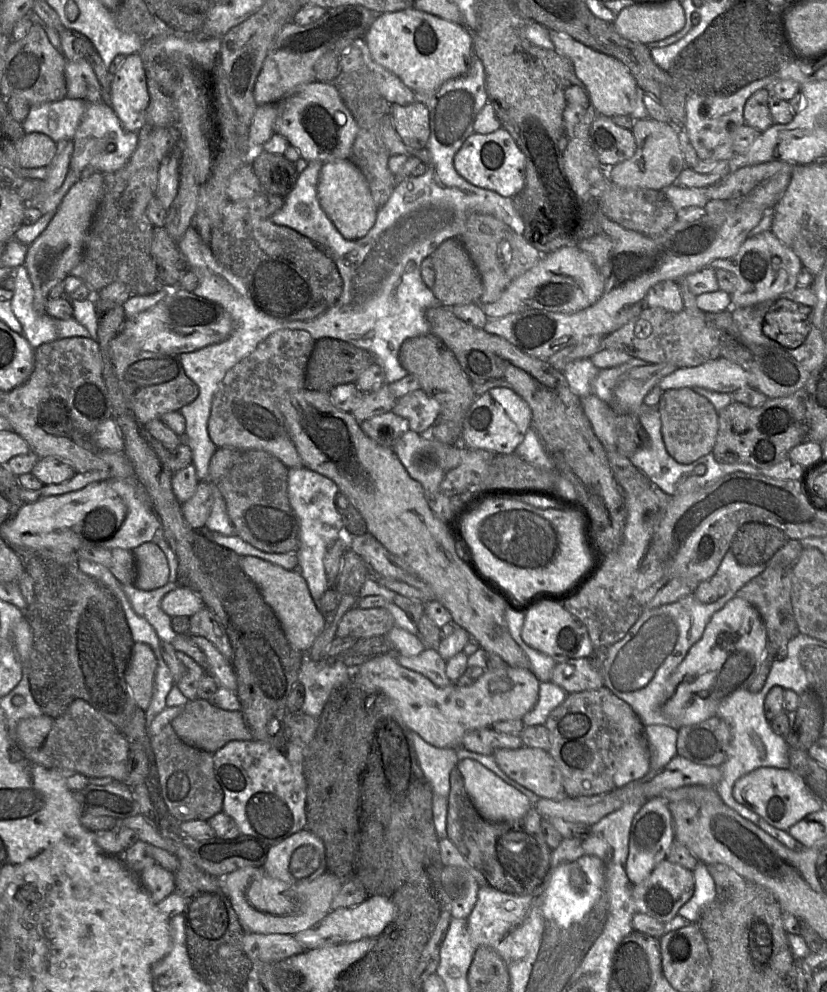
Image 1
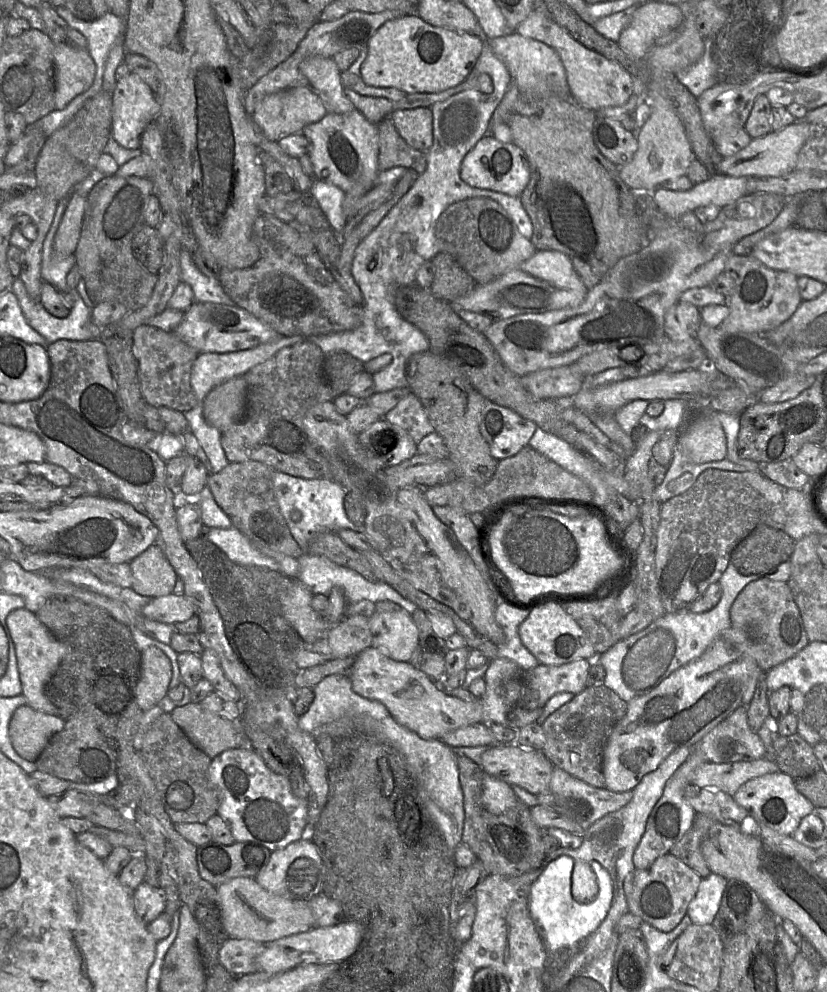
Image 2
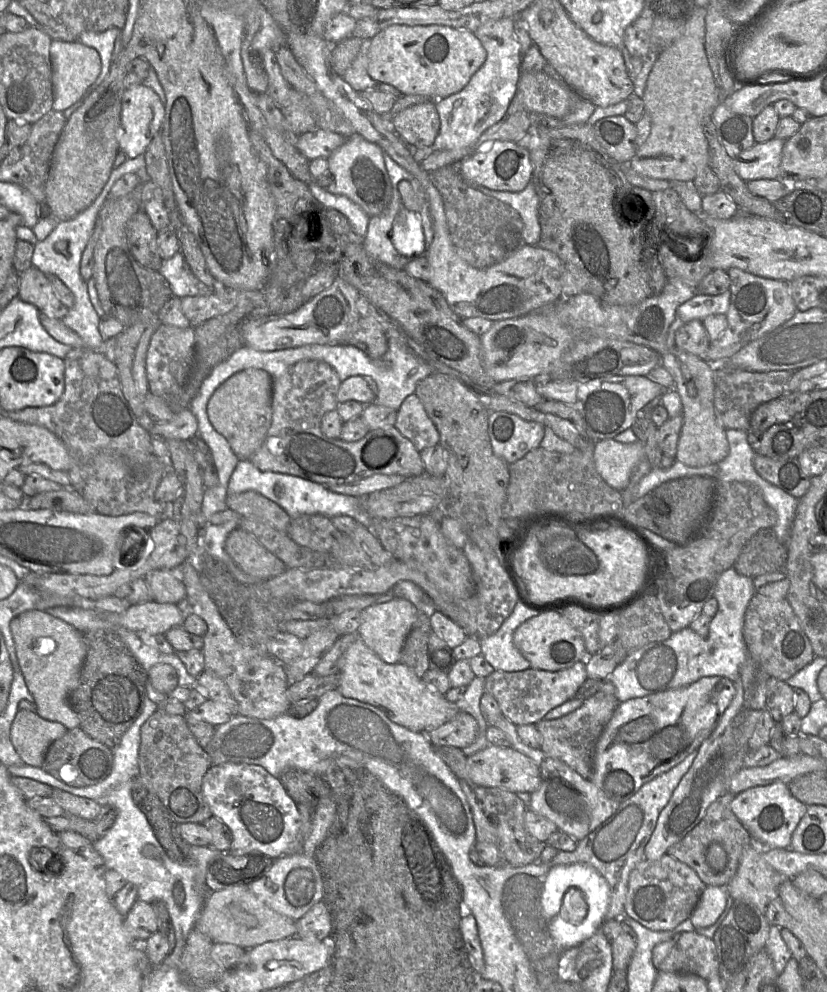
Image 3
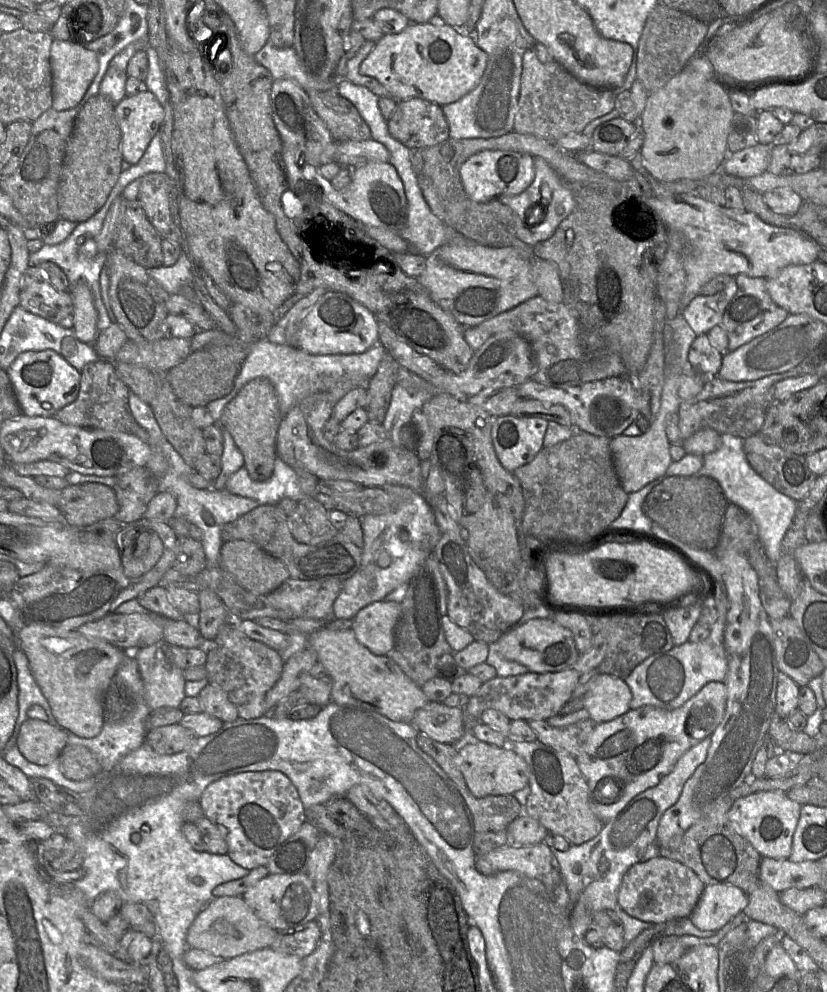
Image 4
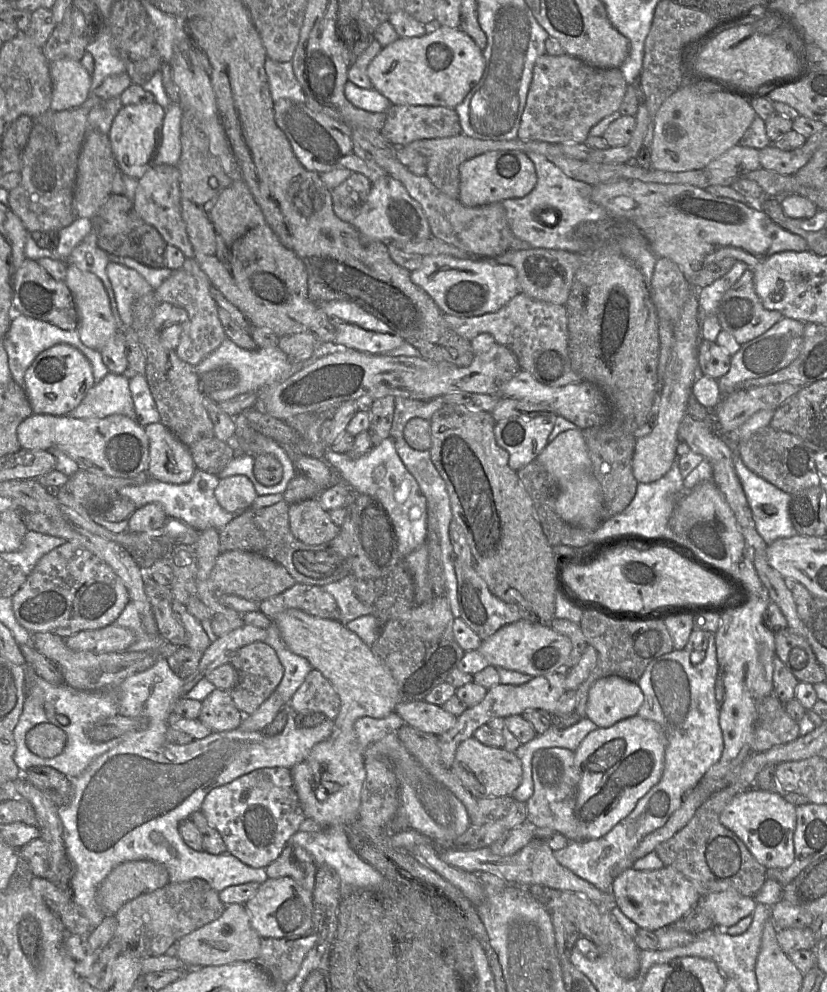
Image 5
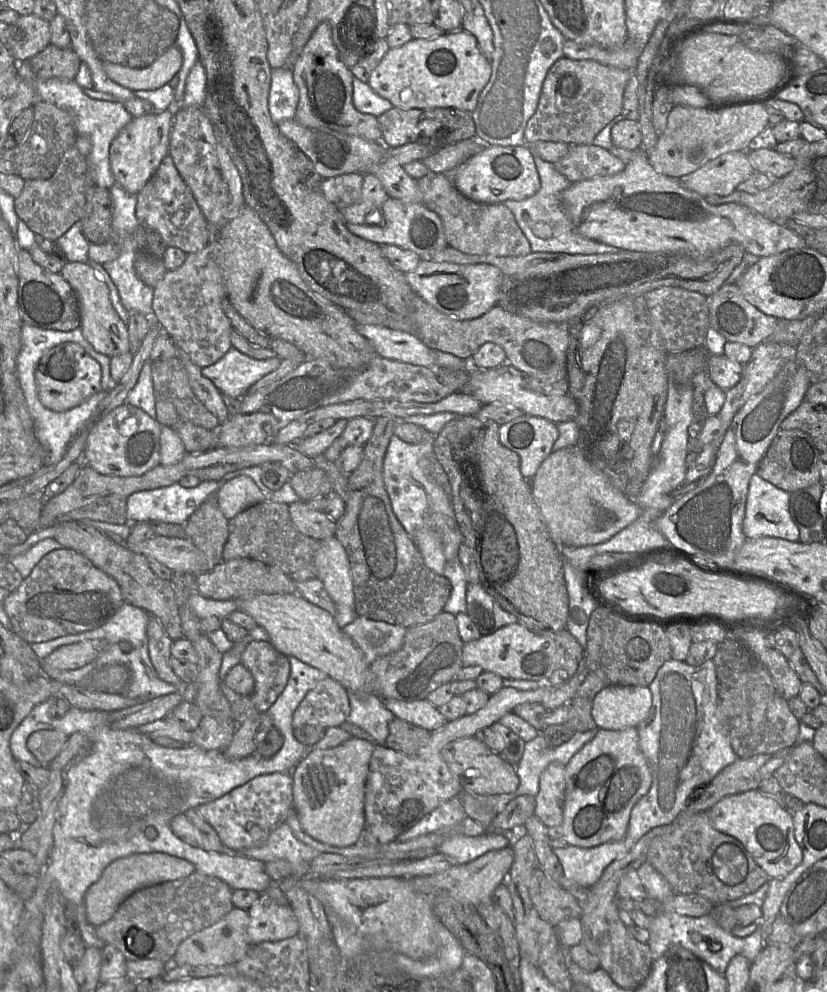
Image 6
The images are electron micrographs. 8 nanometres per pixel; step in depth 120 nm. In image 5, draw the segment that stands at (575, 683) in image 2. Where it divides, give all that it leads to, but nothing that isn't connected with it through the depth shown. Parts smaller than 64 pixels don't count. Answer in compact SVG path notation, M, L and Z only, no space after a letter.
M558 671L548 675L533 677L524 684L511 685L499 683L487 689L487 693L480 703L467 708L457 717L456 723L451 729L438 736L442 764L446 768L451 769L458 745L472 737L476 729L486 725L493 718L522 715L523 712L529 709L544 710L552 714L558 700L566 692L565 678L566 672Z

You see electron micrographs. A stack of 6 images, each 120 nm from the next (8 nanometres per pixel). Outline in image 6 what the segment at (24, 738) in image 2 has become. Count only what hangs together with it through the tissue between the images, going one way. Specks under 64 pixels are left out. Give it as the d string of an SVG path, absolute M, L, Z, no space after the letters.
M38 730L28 737L27 748L39 762L48 766L63 750L68 739L67 735L58 730Z

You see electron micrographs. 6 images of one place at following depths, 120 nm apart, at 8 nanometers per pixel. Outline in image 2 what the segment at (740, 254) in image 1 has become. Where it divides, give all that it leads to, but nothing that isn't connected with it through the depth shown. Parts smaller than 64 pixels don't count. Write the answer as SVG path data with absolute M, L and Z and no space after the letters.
M750 253L730 254L724 270L735 282L733 293L727 301L729 315L721 324L727 331L768 333L790 319L803 301L796 275L768 268Z

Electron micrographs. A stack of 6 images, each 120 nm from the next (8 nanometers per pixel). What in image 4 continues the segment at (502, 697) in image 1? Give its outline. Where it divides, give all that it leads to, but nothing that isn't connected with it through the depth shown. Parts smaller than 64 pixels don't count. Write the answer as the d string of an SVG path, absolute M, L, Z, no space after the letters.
M352 628L318 630L308 636L308 646L315 651L318 662L325 667L333 680L331 701L336 704L361 707L395 722L411 723L414 714L429 702L422 688L417 686L389 656L373 654L357 640Z

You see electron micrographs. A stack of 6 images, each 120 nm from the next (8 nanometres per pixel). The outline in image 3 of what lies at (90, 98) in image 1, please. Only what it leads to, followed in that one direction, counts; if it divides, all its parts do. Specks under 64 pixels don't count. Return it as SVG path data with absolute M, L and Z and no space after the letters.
M53 39L50 47L53 72L53 110L63 112L84 95L101 72L101 57L96 49L79 40L67 42Z

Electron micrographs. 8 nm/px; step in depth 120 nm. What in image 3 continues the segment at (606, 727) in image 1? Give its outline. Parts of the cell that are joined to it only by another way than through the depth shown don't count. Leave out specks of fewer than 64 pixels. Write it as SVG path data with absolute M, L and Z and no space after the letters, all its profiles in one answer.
M598 691L584 700L575 711L561 718L539 721L536 728L542 736L540 749L546 755L567 764L584 779L591 780L597 742L619 703L615 695Z

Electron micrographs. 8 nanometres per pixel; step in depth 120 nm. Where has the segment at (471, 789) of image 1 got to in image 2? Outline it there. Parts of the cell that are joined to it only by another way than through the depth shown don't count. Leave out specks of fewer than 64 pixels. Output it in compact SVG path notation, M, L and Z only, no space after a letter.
M483 772L481 802L490 813L500 815L520 801L509 784Z

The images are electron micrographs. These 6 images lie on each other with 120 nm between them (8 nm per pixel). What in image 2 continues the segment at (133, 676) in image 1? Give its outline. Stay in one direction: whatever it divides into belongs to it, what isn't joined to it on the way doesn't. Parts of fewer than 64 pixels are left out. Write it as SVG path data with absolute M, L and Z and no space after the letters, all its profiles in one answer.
M156 647L146 648L141 653L140 677L135 689L137 704L143 712L167 696L171 679L169 658Z

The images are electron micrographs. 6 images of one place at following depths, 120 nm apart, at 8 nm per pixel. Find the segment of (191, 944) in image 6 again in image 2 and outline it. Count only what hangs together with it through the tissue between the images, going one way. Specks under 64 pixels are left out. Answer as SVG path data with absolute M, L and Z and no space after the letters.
M238 877L217 887L221 902L222 922L230 939L247 939L263 944L315 927L309 901L290 900L270 893L255 878Z

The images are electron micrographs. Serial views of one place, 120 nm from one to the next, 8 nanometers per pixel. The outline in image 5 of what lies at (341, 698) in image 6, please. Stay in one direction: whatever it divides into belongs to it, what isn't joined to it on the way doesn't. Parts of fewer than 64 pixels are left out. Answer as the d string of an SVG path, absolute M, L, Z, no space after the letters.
M312 669L293 695L290 705L294 714L306 711L322 713L335 720L340 711L340 697L330 682L317 669Z

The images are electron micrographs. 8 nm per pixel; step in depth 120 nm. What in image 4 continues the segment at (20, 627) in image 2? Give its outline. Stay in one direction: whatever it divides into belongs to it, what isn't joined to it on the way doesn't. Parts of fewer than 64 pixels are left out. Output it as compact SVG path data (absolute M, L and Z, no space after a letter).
M25 623L16 631L17 648L26 655L31 673L48 701L56 722L71 733L95 737L104 723L103 696L114 682L126 654L121 648L87 637L78 630L64 630L40 623Z

